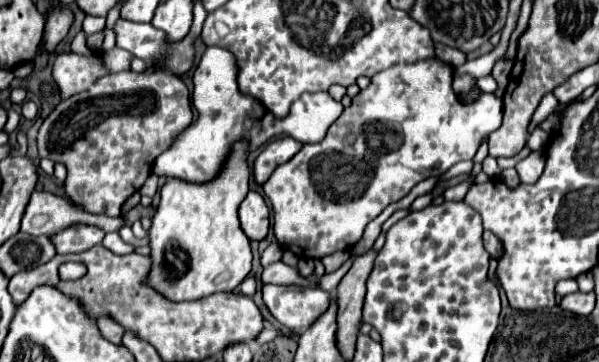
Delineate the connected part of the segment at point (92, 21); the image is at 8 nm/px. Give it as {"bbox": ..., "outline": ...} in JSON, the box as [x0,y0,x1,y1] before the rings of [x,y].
{"bbox":[82,16,106,36],"outline":[[[85,16],[82,30],[84,30],[84,34],[86,34],[86,36],[90,36],[90,34],[94,34],[94,32],[104,30],[104,22],[106,22],[105,17]]]}

